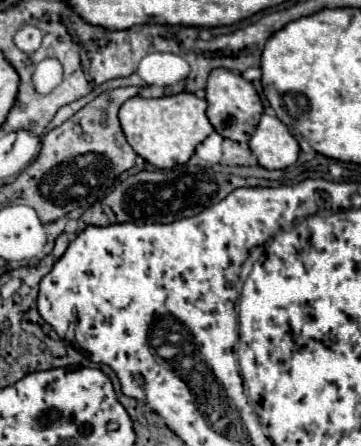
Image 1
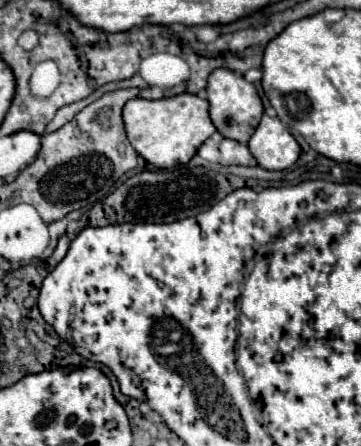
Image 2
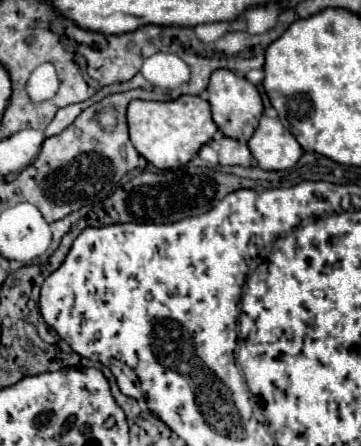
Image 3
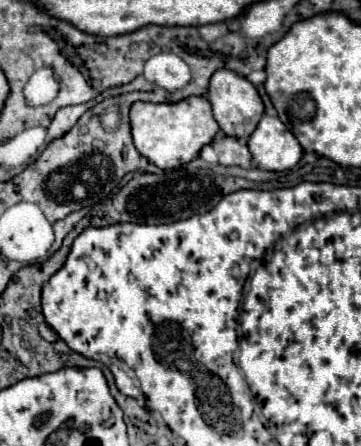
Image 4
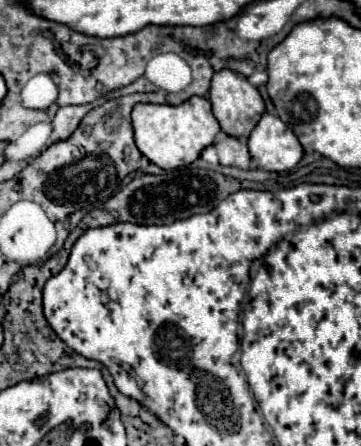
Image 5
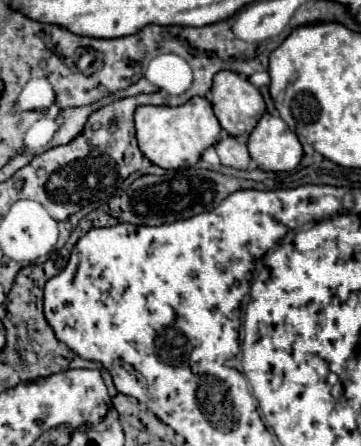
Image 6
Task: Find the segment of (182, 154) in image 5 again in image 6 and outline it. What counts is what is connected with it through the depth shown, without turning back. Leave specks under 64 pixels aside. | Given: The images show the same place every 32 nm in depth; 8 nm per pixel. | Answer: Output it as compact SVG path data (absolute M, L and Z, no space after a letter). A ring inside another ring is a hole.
M192 98L182 106L140 106L134 114L136 120L136 138L144 156L164 168L176 170L182 166L194 166L202 152L216 144L220 134L220 122L212 112L212 104L206 98Z

